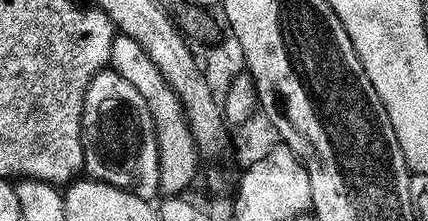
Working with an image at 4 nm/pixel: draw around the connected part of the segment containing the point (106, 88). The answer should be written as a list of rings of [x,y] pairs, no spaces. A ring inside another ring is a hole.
[[[113,69],[99,71],[88,90],[84,116],[82,117],[82,149],[84,150],[84,171],[89,180],[105,183],[123,191],[137,195],[139,199],[155,200],[155,195],[162,191],[161,184],[156,184],[156,174],[161,174],[161,153],[155,119],[151,115],[150,105],[138,89],[125,77]]]

